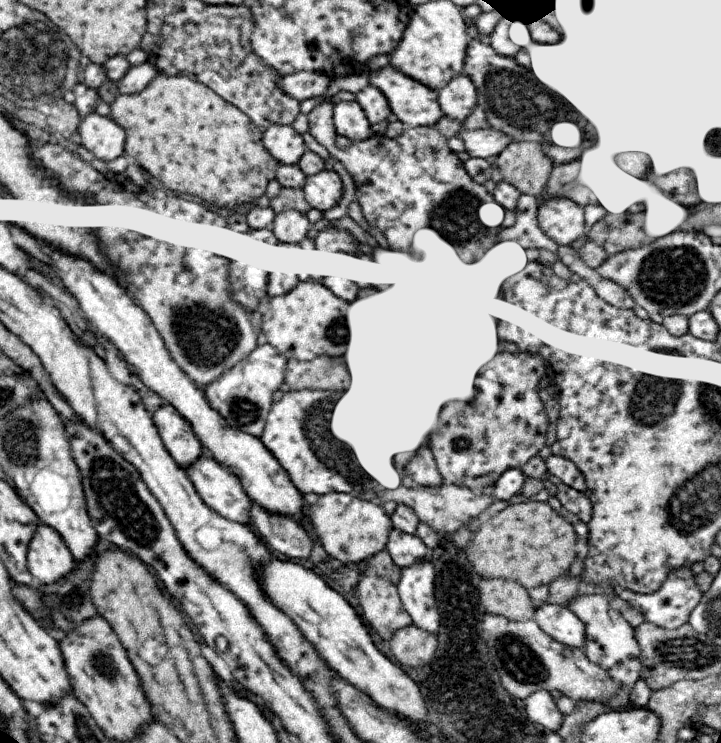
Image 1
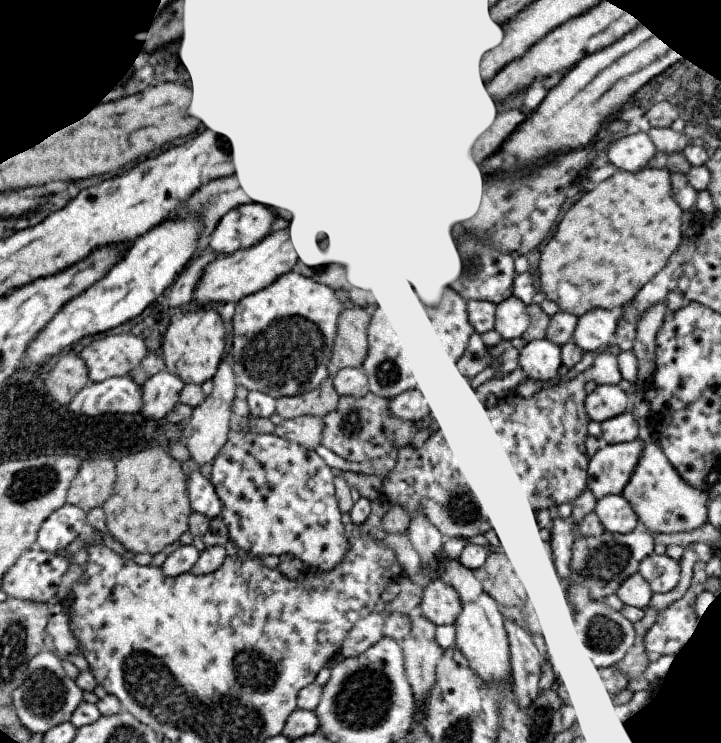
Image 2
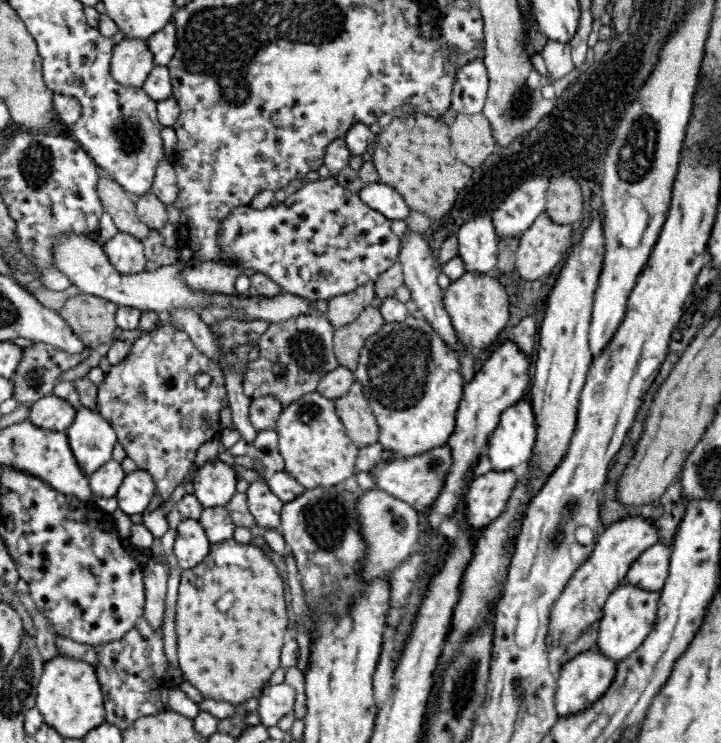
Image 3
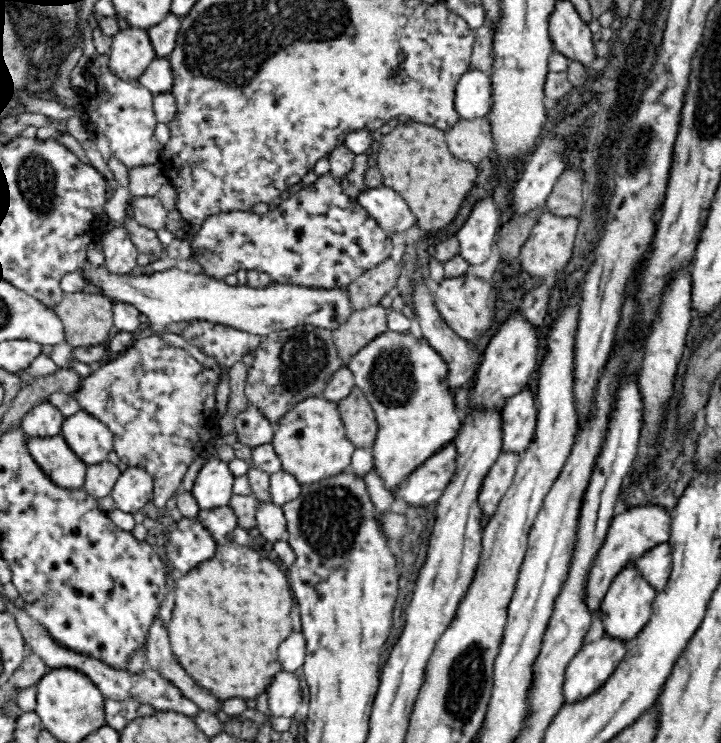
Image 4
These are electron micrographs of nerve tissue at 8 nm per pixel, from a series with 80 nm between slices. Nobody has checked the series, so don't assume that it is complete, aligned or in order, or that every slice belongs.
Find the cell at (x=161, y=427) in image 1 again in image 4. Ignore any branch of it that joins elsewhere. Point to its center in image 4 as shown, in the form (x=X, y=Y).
(x=499, y=476)

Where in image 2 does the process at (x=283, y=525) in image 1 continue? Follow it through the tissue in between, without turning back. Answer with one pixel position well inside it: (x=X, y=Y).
(x=182, y=291)

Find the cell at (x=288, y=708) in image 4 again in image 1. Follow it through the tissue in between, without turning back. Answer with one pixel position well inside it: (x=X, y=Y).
(x=102, y=136)

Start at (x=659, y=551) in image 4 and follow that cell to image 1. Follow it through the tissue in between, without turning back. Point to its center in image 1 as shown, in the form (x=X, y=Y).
(x=49, y=558)

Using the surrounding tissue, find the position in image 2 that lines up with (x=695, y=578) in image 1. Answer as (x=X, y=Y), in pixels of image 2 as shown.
(x=83, y=666)

